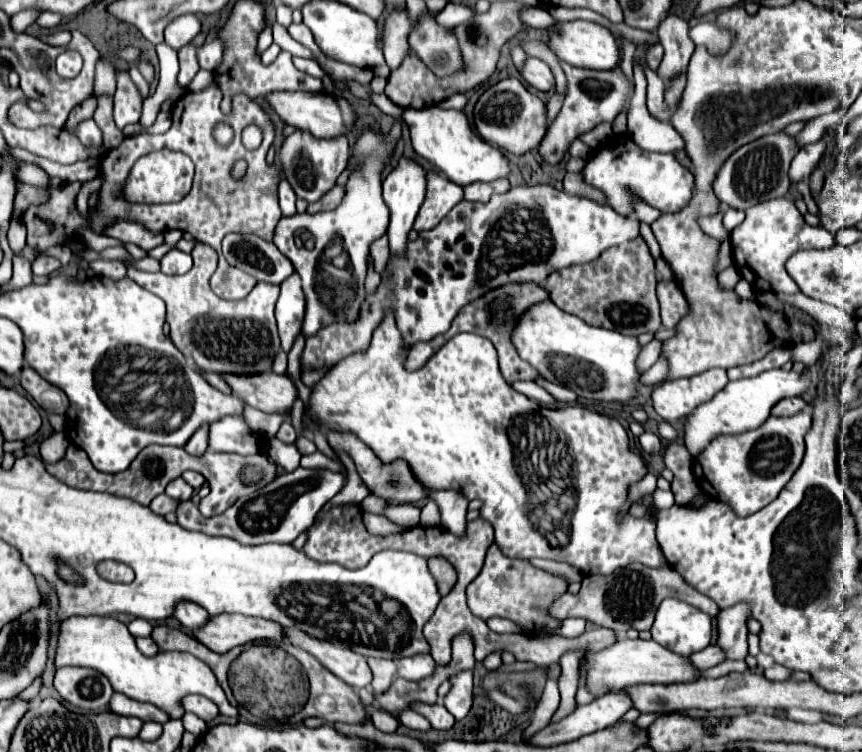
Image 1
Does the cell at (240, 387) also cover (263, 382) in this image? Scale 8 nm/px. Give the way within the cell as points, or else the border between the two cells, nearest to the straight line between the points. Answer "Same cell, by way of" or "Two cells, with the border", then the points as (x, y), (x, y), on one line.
Same cell, by way of (244, 384)

